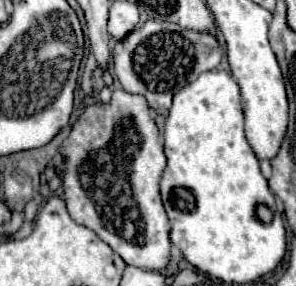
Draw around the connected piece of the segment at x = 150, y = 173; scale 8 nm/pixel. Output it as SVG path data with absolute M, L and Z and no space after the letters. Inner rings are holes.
M116 88L110 102L88 104L62 148L62 190L70 218L96 232L128 266L162 270L170 256L170 222L158 190L166 154L146 98Z

